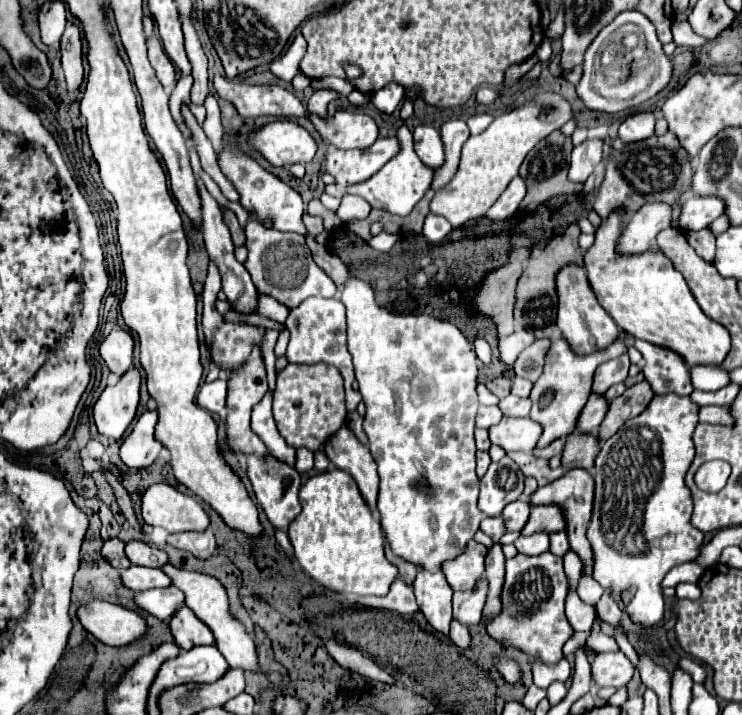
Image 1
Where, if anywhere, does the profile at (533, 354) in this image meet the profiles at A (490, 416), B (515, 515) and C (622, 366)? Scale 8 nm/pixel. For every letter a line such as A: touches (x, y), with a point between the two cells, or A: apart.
A: apart
B: apart
C: apart

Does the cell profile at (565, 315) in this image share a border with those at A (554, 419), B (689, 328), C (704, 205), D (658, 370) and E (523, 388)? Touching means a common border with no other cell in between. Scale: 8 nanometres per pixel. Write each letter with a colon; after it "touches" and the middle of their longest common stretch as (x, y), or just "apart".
A: touches (588, 354)
B: touches (597, 298)
C: apart
D: apart
E: apart

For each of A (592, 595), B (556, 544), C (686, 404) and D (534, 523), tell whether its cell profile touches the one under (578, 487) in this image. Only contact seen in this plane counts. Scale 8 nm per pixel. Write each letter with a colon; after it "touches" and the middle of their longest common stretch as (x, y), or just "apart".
A: touches (586, 574)
B: touches (568, 539)
C: touches (589, 523)
D: touches (556, 505)

